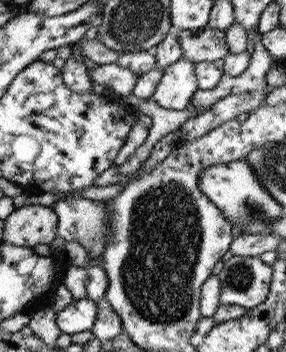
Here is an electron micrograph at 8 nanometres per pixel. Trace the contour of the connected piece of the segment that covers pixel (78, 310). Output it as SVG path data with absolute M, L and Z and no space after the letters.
M72 299L62 311L55 314L54 322L60 332L76 334L82 330L90 330L96 318L96 305L92 299Z

